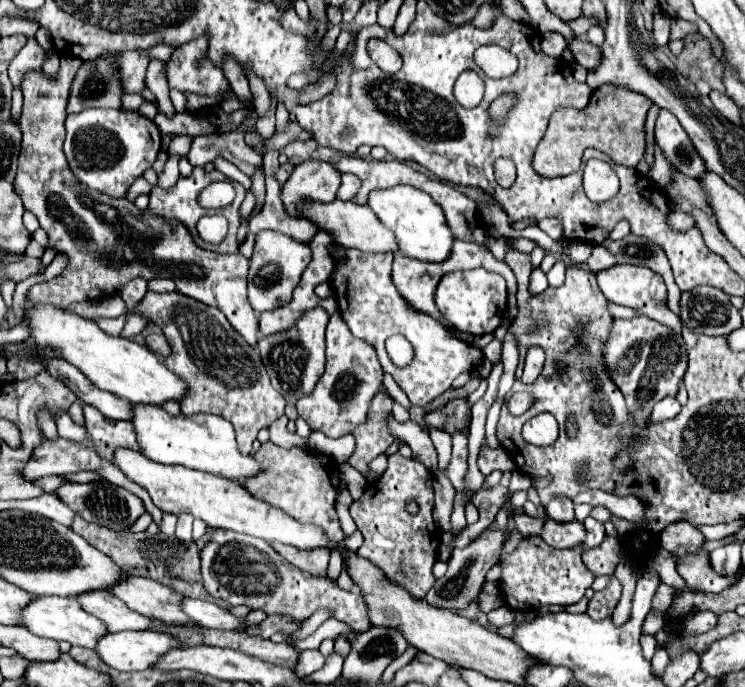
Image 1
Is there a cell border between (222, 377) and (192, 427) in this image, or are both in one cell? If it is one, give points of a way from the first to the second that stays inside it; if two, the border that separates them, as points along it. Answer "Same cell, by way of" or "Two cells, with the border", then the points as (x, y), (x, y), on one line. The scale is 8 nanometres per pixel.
Two cells, with the border (181, 415), (192, 417), (193, 415), (207, 413), (221, 416), (223, 419), (231, 422), (235, 428), (238, 448), (245, 455), (252, 454)

